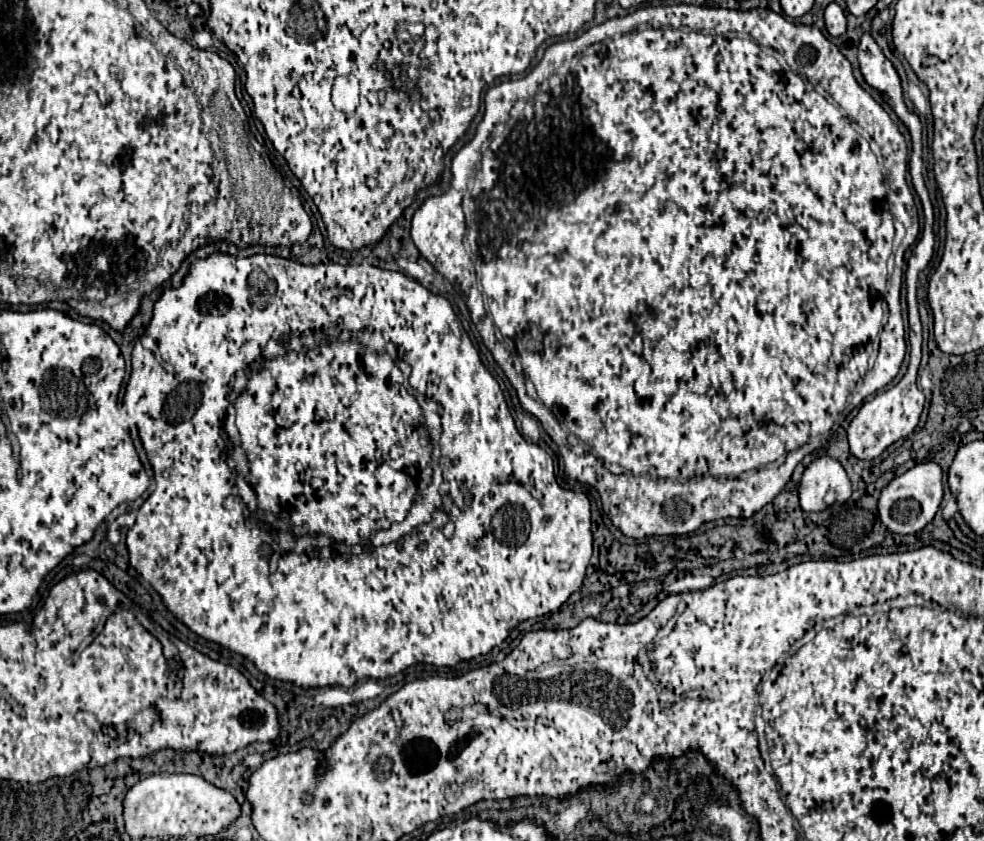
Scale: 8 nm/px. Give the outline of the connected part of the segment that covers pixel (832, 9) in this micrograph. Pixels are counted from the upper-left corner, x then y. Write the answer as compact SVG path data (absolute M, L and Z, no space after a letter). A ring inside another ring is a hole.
M830 4L824 12L824 18L826 18L826 30L830 36L846 34L846 14L838 4Z

